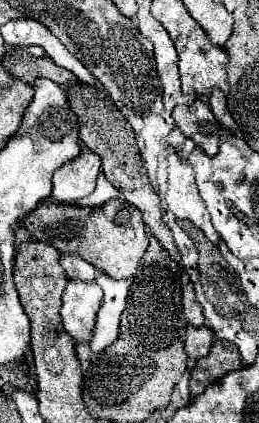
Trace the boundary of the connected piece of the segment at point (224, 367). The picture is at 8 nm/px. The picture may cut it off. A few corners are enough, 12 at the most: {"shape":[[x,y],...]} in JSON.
{"shape":[[216,340],[190,370],[190,394],[232,370],[242,360],[234,344]]}

